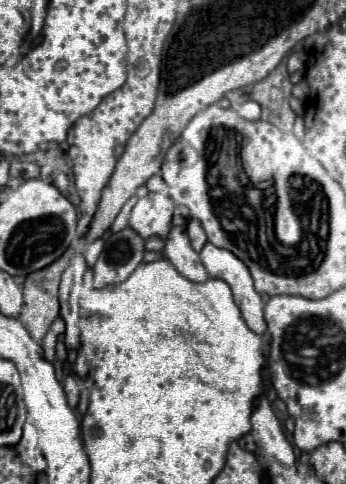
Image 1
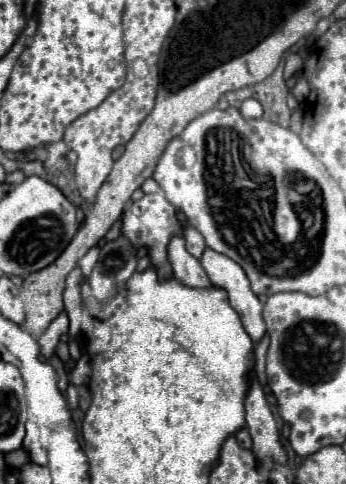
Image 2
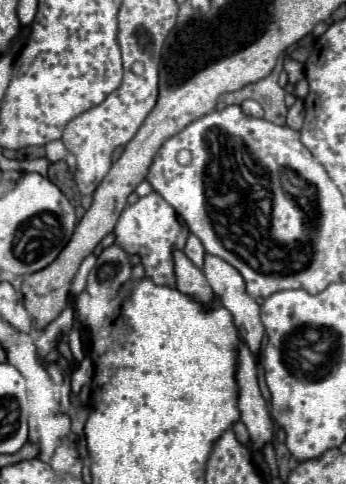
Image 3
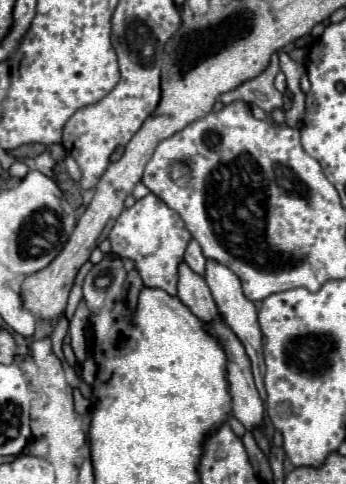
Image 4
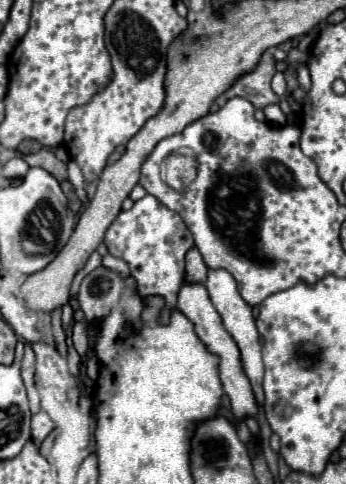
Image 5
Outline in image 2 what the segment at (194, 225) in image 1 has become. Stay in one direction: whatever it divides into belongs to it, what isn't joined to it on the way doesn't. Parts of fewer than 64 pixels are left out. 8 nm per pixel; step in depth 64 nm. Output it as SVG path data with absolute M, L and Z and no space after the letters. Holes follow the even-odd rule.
M184 222L184 226L182 226L182 234L184 234L184 238L186 238L186 248L188 248L188 252L190 252L192 256L200 258L202 252L204 252L204 248L206 248L204 236L200 236L200 232L198 232L196 228L192 228L188 222Z

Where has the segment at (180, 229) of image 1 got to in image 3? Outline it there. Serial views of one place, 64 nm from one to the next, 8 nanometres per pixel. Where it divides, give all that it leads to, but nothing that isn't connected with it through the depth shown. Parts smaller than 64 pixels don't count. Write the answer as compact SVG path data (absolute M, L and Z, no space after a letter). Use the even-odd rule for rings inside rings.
M174 250L174 272L176 272L176 286L184 294L192 294L200 302L212 302L214 292L204 278L204 272L184 256L182 250Z

